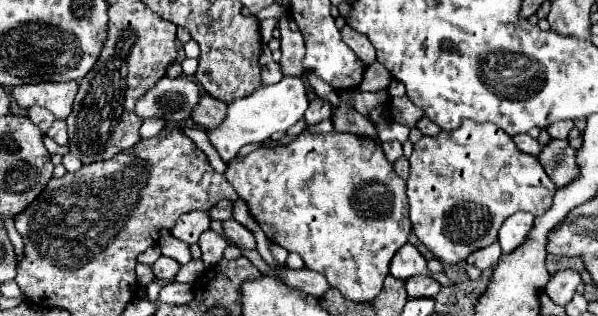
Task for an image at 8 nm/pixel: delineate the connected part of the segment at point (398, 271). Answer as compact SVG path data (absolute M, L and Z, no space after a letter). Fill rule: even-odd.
M405 243L397 253L395 257L391 259L391 267L389 267L389 273L393 277L399 277L399 279L409 279L409 277L415 277L415 275L429 275L433 277L433 273L427 269L427 261L425 257L417 251L415 245L411 243Z

